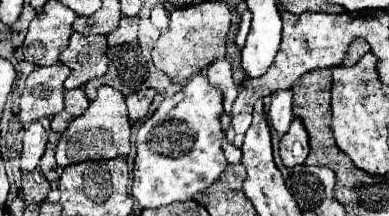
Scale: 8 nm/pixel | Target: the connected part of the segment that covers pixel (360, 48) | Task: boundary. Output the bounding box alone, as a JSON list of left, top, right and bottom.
[342,39,370,67]

